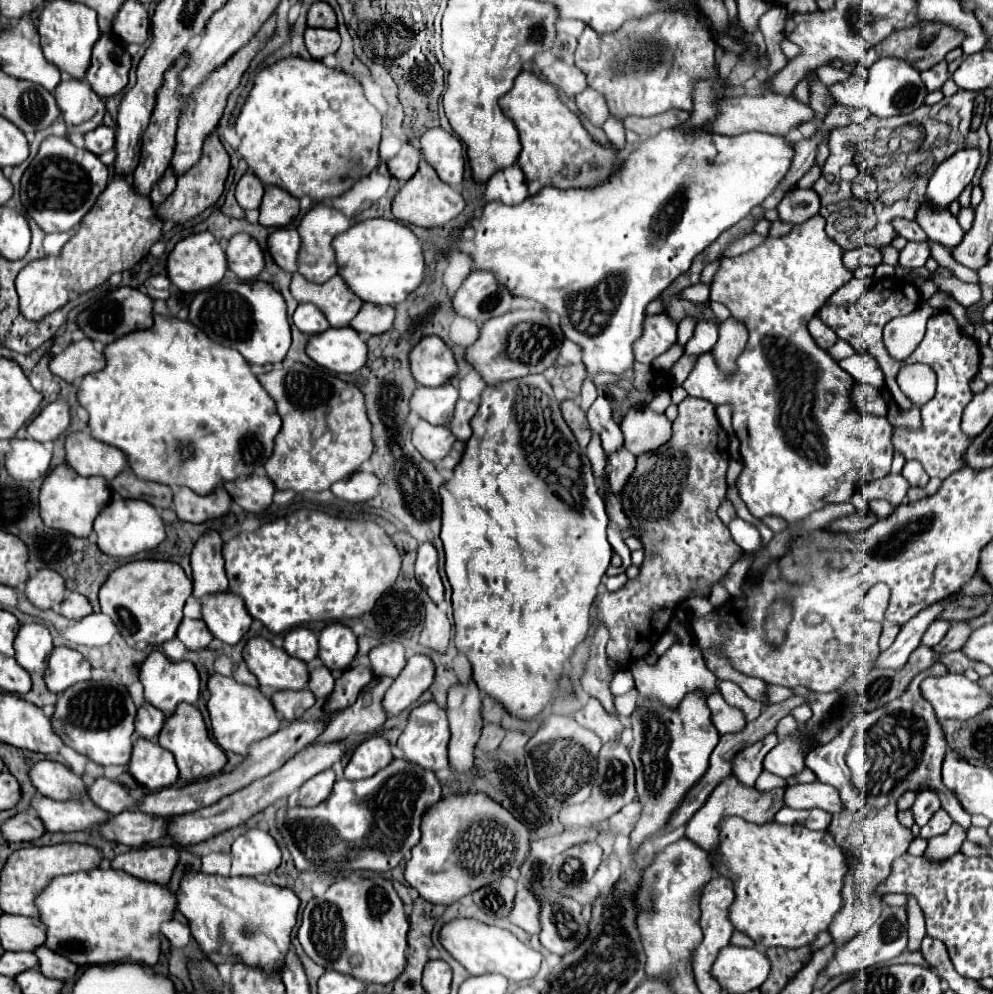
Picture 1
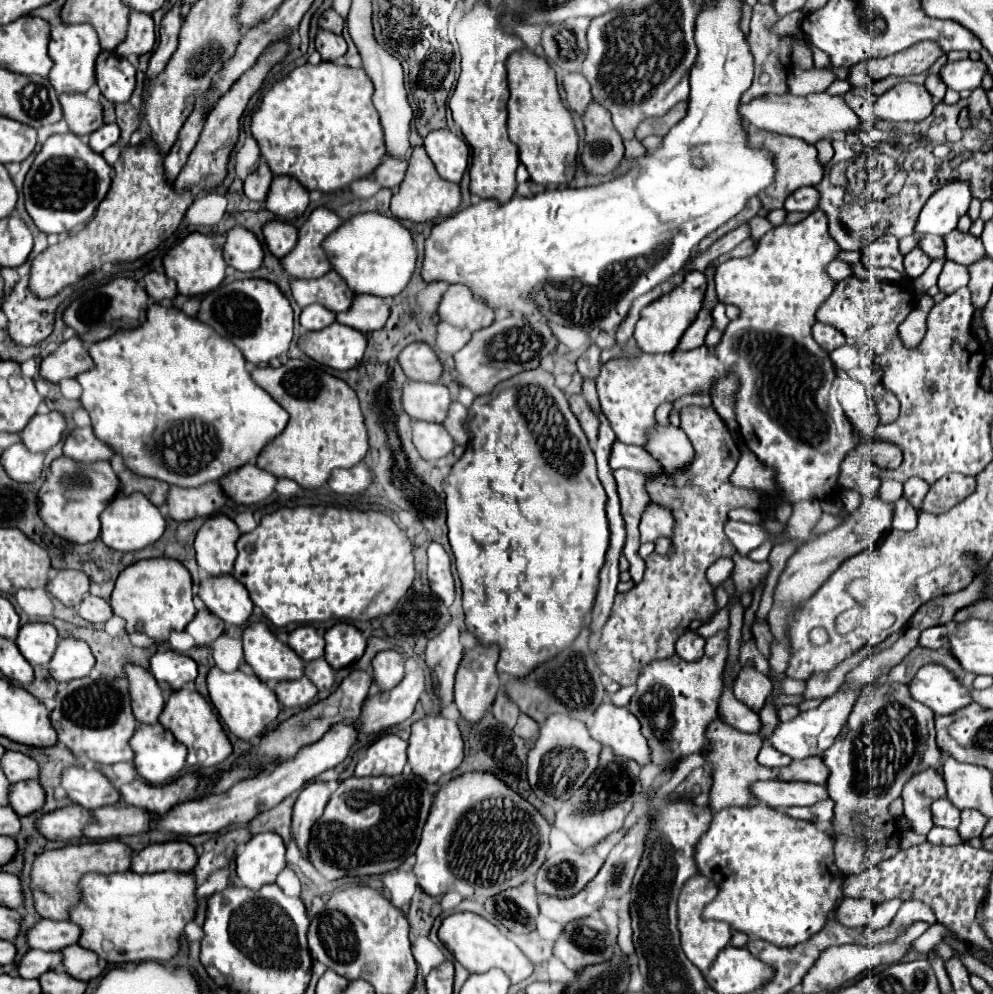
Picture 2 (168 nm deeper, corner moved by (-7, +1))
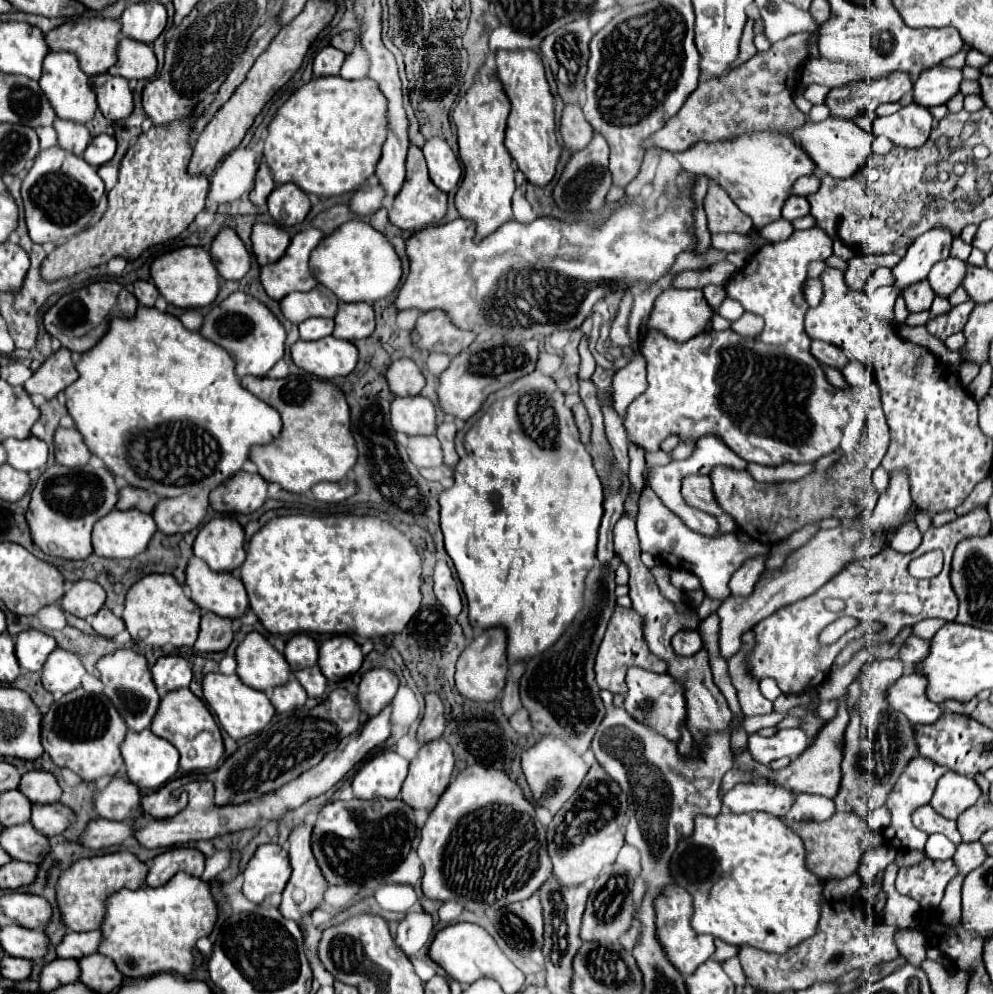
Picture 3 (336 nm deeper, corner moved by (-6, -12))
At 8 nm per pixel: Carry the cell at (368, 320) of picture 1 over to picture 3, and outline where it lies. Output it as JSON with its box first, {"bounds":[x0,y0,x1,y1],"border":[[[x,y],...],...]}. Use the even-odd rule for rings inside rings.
{"bounds":[333,303,375,341],"border":[[[339,303],[335,313],[335,331],[333,337],[345,341],[365,339],[375,329],[375,313],[367,303]]]}

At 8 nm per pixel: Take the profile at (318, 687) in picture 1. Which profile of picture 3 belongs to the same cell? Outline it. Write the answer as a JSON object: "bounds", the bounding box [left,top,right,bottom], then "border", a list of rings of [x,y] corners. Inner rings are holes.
{"bounds":[295,665,327,699],"border":[[[317,665],[297,671],[295,677],[297,677],[299,683],[305,687],[305,691],[307,691],[309,697],[315,697],[315,699],[323,699],[323,697],[325,697],[327,679],[323,677],[323,673],[321,673],[321,669],[319,669]]]}

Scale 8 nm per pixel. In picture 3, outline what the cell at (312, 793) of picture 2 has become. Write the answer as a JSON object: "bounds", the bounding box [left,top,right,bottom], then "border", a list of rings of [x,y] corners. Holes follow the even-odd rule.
{"bounds":[279,825,327,937],"border":[[[299,825],[289,835],[289,855],[291,855],[293,873],[283,891],[283,901],[279,907],[279,911],[283,913],[285,919],[291,919],[299,925],[299,929],[303,931],[303,937],[305,937],[305,917],[311,915],[319,907],[319,903],[323,901],[323,893],[327,891],[327,881],[321,875],[321,869],[311,853],[311,829],[313,829],[311,825]]]}

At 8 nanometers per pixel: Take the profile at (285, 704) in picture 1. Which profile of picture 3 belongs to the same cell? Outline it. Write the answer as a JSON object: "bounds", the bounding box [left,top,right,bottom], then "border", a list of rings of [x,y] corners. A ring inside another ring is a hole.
{"bounds":[271,679,307,713],"border":[[[291,679],[285,685],[275,687],[271,693],[271,703],[279,713],[299,709],[305,705],[305,701],[307,701],[307,693],[297,679]]]}

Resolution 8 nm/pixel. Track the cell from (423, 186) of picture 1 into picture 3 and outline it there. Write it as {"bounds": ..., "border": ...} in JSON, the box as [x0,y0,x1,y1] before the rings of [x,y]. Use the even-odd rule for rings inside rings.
{"bounds":[389,143,447,231],"border":[[[411,143],[409,155],[407,155],[407,179],[405,179],[403,189],[395,197],[395,203],[389,211],[389,221],[393,225],[397,225],[399,229],[417,231],[417,229],[423,229],[423,227],[433,225],[433,223],[437,225],[443,219],[445,211],[447,211],[447,195],[431,183],[429,173],[427,173],[427,165],[425,165],[425,157],[423,157],[421,149]]]}

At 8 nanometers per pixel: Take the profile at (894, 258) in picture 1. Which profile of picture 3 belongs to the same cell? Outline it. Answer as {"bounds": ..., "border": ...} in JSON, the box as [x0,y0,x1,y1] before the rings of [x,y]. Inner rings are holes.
{"bounds":[845,253,901,291],"border":[[[887,253],[887,255],[857,255],[847,261],[847,271],[845,271],[845,283],[853,291],[861,291],[863,285],[869,281],[869,277],[879,269],[879,267],[895,267],[901,261],[897,253]]]}

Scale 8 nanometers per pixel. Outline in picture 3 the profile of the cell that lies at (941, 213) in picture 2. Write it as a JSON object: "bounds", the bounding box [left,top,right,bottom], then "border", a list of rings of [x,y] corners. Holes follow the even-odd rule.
{"bounds":[891,229,953,295],"border":[[[931,229],[921,237],[917,237],[907,255],[899,261],[899,265],[891,269],[895,279],[893,287],[897,289],[897,293],[901,295],[903,289],[927,279],[931,267],[937,261],[949,257],[951,241],[953,237],[951,233],[947,233],[947,229]]]}

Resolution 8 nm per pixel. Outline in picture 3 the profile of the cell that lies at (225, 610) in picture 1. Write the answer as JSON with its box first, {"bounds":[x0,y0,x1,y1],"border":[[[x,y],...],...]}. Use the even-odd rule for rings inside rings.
{"bounds":[185,557,247,617],"border":[[[191,557],[185,567],[185,585],[191,589],[191,599],[203,609],[219,617],[241,617],[247,605],[247,593],[239,577],[233,573],[213,573],[205,561]]]}

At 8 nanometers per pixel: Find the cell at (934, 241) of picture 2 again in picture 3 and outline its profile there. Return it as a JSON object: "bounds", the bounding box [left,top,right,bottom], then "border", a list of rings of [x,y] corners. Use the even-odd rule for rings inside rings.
{"bounds":[929,257,967,299],"border":[[[949,257],[947,261],[939,261],[939,265],[933,265],[929,277],[929,285],[933,293],[947,299],[961,285],[965,271],[967,271],[967,263],[953,257]]]}

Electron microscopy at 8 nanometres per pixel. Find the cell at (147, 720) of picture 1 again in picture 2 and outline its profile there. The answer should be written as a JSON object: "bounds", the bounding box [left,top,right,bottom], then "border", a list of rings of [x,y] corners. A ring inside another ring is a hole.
{"bounds":[126,666,164,724],"border":[[[128,666],[126,672],[130,680],[134,716],[142,724],[158,724],[158,718],[164,710],[164,698],[154,676],[140,666]]]}

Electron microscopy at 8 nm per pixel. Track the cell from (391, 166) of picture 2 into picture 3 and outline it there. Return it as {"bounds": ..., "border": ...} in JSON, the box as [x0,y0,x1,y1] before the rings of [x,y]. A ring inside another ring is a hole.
{"bounds":[349,185,385,217],"border":[[[381,185],[375,187],[361,187],[353,193],[351,201],[349,201],[349,209],[359,215],[359,217],[367,217],[373,215],[377,209],[381,209],[381,201],[383,201],[385,193],[381,189]]]}

